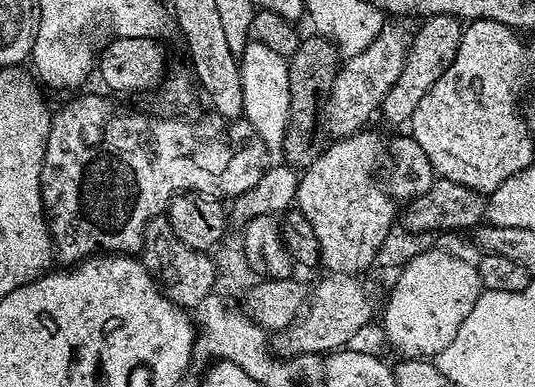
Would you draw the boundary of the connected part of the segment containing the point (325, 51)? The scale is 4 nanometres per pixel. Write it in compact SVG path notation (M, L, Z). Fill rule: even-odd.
M313 33L310 36L310 39L302 38L297 52L289 59L291 105L289 106L289 124L283 141L283 159L294 169L309 167L311 161L315 161L315 157L319 157L322 153L322 132L319 128L323 123L323 101L331 93L331 85L339 70L337 46L330 39L325 39L319 34Z

